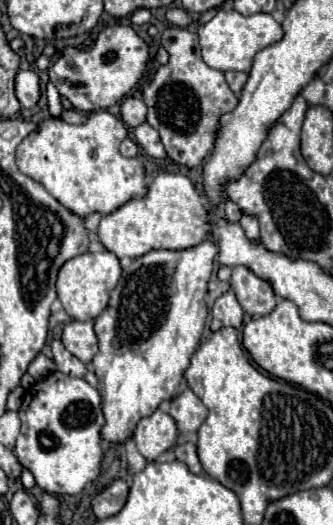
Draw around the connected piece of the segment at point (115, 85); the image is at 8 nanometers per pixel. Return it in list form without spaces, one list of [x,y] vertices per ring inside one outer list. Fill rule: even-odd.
[[[114,24],[104,28],[94,46],[90,48],[66,48],[60,58],[50,66],[50,82],[58,92],[72,102],[80,112],[100,112],[122,100],[124,94],[140,80],[148,62],[148,44],[124,24]]]

